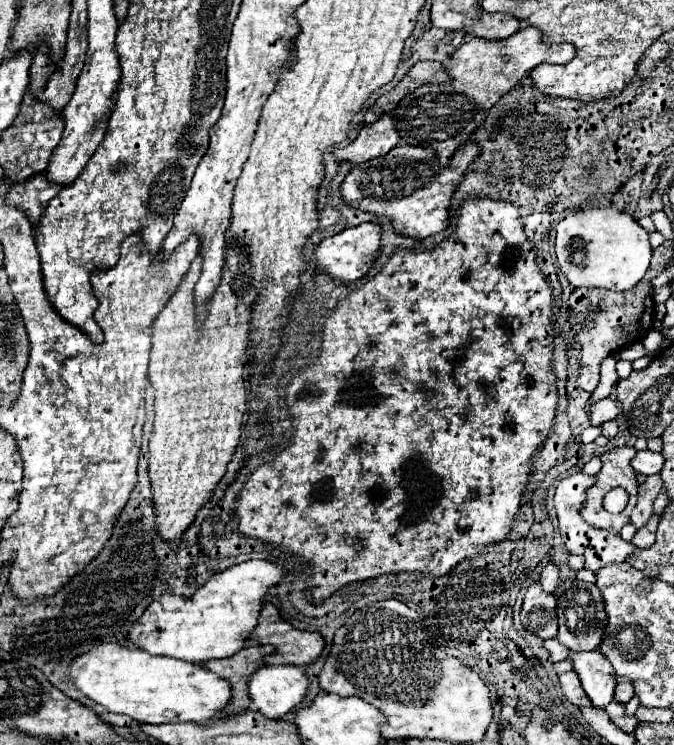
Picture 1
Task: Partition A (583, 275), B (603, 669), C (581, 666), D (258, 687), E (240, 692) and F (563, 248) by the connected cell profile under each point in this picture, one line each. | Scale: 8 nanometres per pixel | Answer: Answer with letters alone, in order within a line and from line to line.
A F
B C
D
E

